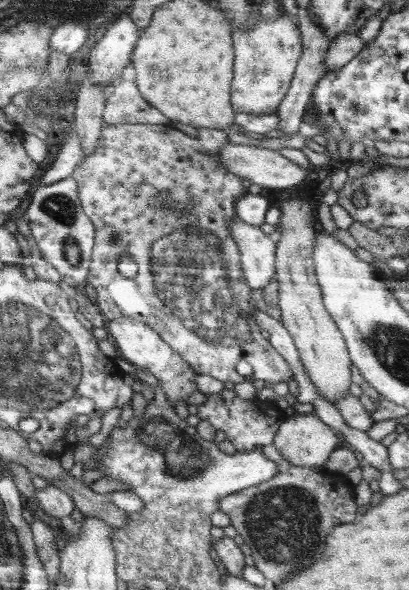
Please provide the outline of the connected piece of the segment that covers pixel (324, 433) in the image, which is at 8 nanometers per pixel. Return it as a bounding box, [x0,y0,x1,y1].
[275,414,339,468]

